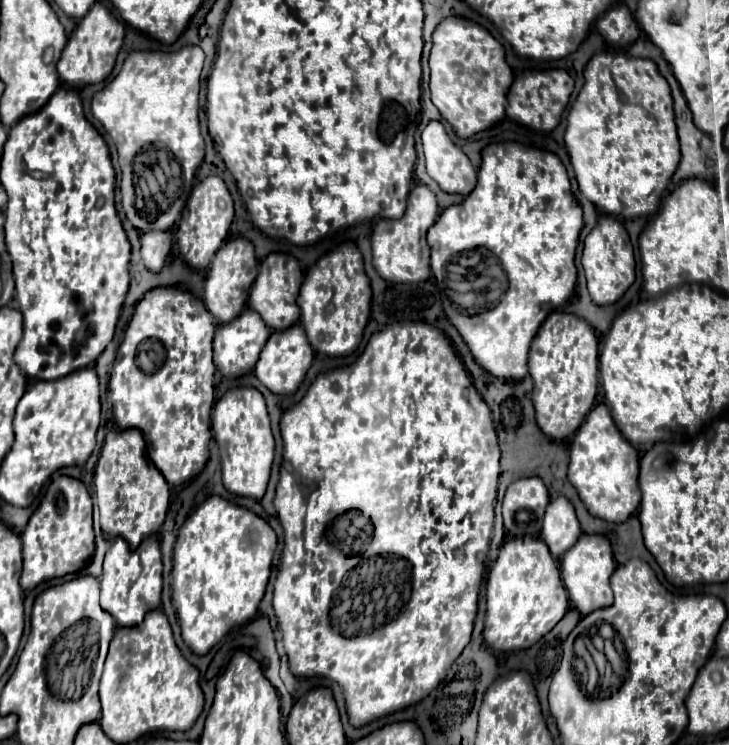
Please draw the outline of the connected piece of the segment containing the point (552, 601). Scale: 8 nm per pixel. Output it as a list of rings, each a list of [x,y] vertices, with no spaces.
[[[510,537],[498,551],[498,559],[492,565],[486,579],[486,621],[484,621],[484,641],[496,651],[508,649],[528,649],[544,633],[548,633],[560,617],[568,611],[568,591],[562,585],[558,563],[554,561],[548,545],[538,537]]]

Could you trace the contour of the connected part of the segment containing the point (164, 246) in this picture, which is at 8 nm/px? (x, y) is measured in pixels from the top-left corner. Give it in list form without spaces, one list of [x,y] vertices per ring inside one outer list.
[[[146,231],[140,235],[142,241],[142,261],[150,271],[160,271],[166,255],[172,249],[172,233],[170,231]]]

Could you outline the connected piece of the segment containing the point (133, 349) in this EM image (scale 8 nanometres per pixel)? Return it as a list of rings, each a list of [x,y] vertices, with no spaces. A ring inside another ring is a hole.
[[[154,287],[144,293],[136,303],[134,315],[124,333],[124,341],[118,347],[112,373],[110,373],[110,399],[114,411],[114,423],[120,429],[138,427],[144,435],[148,455],[160,469],[168,483],[180,485],[194,479],[208,461],[210,411],[214,403],[214,371],[212,361],[212,337],[214,323],[204,303],[192,293],[176,287]]]

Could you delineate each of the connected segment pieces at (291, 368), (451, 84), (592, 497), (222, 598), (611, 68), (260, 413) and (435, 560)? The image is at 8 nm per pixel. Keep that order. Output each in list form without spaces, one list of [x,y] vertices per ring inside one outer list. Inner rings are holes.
[[[294,323],[292,327],[288,327],[284,331],[274,331],[268,337],[254,371],[256,371],[256,377],[260,379],[260,383],[266,385],[272,393],[286,395],[286,393],[294,393],[298,389],[298,385],[302,383],[302,379],[312,363],[312,357],[314,357],[314,349],[312,349],[304,329],[298,323]]]
[[[450,15],[444,17],[432,33],[432,51],[430,51],[430,91],[432,103],[440,109],[442,117],[454,127],[458,137],[472,137],[478,131],[492,127],[496,121],[504,117],[504,99],[506,91],[514,81],[512,69],[504,59],[504,47],[490,35],[482,25],[468,21],[466,17]]]
[[[598,403],[574,433],[570,445],[570,469],[568,479],[580,493],[586,509],[600,519],[622,523],[640,505],[638,489],[638,451],[618,431],[612,421],[610,409]]]
[[[220,495],[208,497],[198,505],[182,523],[174,543],[174,567],[172,567],[172,601],[182,627],[184,643],[198,655],[208,653],[234,625],[242,625],[256,617],[258,603],[266,591],[270,577],[272,555],[276,549],[274,529],[256,513],[246,507],[234,505]]]
[[[622,51],[594,53],[584,69],[584,87],[578,93],[566,121],[568,125],[564,141],[576,173],[576,181],[580,185],[580,191],[598,207],[598,211],[608,215],[622,215],[622,219],[634,219],[654,213],[680,161],[670,87],[658,73],[656,63],[652,59],[632,57]]]
[[[254,387],[230,389],[212,411],[212,433],[222,459],[222,483],[230,493],[262,499],[274,459],[274,437],[264,397]]]
[[[396,321],[386,325],[382,331],[376,331],[370,337],[370,343],[366,345],[364,353],[360,355],[362,359],[358,361],[366,361],[366,371],[370,371],[370,375],[362,375],[364,369],[360,369],[360,377],[358,379],[350,379],[352,367],[344,371],[332,371],[328,375],[320,375],[312,381],[312,385],[308,387],[306,395],[288,411],[284,411],[282,419],[280,419],[280,433],[284,439],[284,469],[280,471],[280,481],[276,487],[276,497],[274,497],[274,507],[278,513],[278,519],[284,527],[284,549],[282,549],[282,563],[280,563],[280,573],[276,577],[274,583],[274,611],[276,611],[276,619],[278,619],[278,627],[282,631],[282,641],[284,641],[284,651],[288,655],[290,661],[290,669],[296,677],[314,677],[314,675],[322,675],[328,677],[336,683],[340,683],[344,687],[344,697],[346,697],[346,709],[350,715],[350,723],[354,727],[360,727],[364,723],[370,723],[382,715],[388,715],[392,711],[404,709],[408,705],[414,705],[416,701],[420,701],[420,697],[426,697],[442,679],[444,673],[448,671],[448,665],[452,665],[452,661],[456,661],[456,657],[462,653],[464,645],[468,645],[470,641],[470,633],[474,627],[474,617],[478,611],[478,595],[480,595],[480,585],[484,579],[484,561],[488,555],[488,545],[490,545],[490,537],[492,537],[492,523],[494,523],[494,499],[496,499],[496,485],[498,485],[498,475],[500,475],[500,449],[498,449],[498,437],[494,431],[494,423],[492,423],[492,413],[486,405],[486,401],[480,397],[480,393],[476,391],[472,379],[468,377],[468,371],[464,369],[460,357],[456,355],[452,343],[448,341],[448,337],[444,337],[444,333],[440,333],[440,329],[436,329],[430,323],[424,321]],[[332,513],[342,513],[340,517],[336,517],[336,521],[332,521]],[[370,517],[372,525],[374,525],[374,535],[372,535],[372,525],[368,521]],[[332,521],[332,535],[334,541],[350,541],[352,539],[352,553],[360,551],[366,543],[368,537],[372,535],[372,543],[368,543],[368,549],[364,551],[366,557],[370,555],[398,555],[410,561],[412,565],[412,595],[408,601],[408,607],[402,611],[400,617],[388,621],[382,627],[372,629],[366,635],[358,635],[358,637],[344,637],[340,635],[336,629],[332,629],[330,625],[330,603],[332,603],[332,593],[340,587],[344,575],[356,567],[360,563],[360,557],[352,557],[352,553],[344,553],[342,549],[336,549],[336,545],[330,545],[326,539],[324,529],[328,527],[328,523]]]

